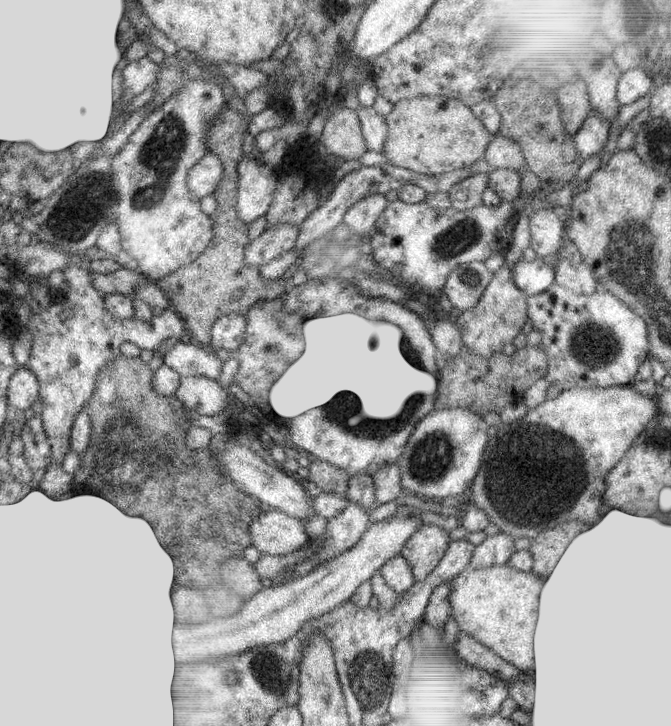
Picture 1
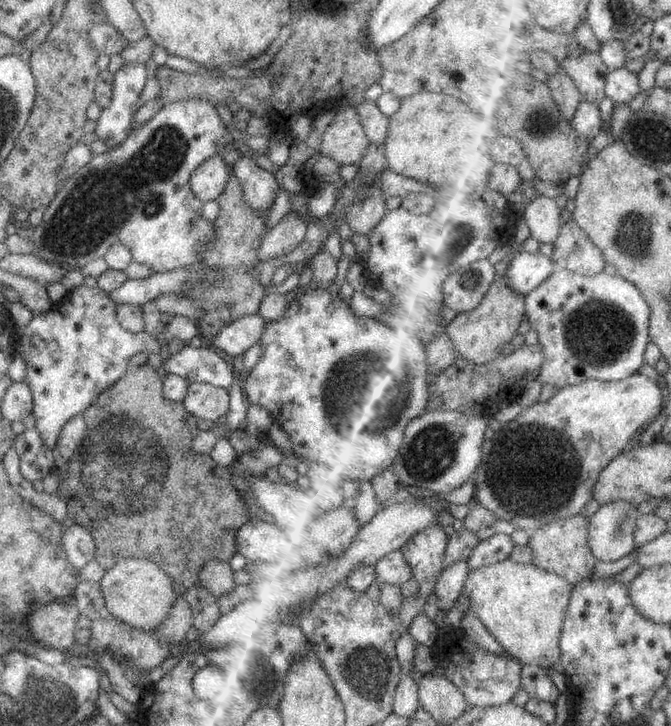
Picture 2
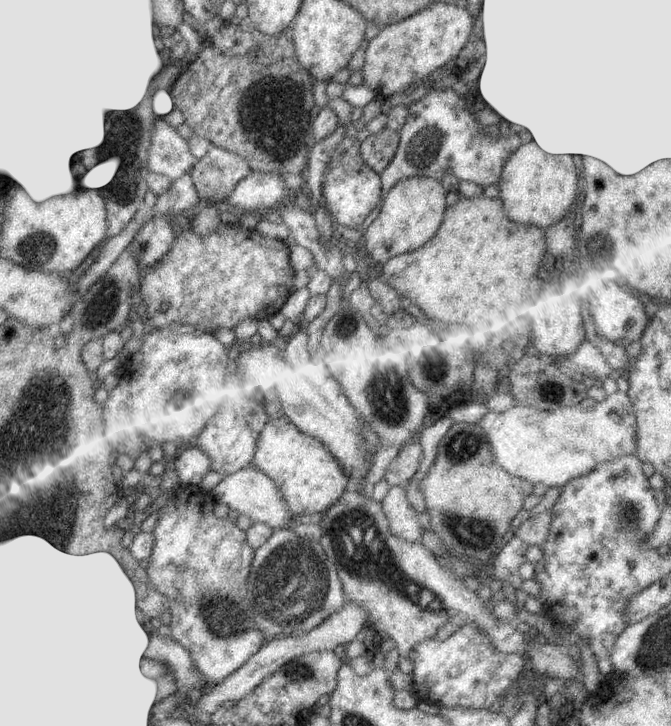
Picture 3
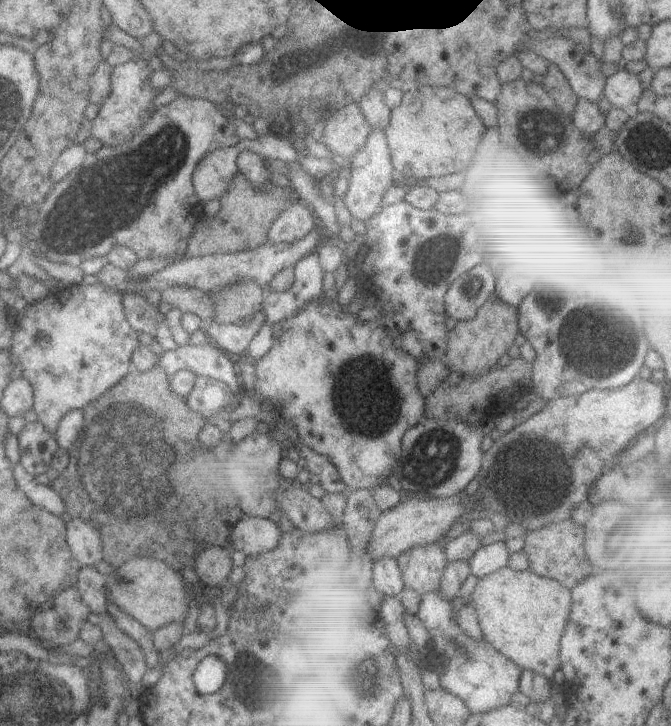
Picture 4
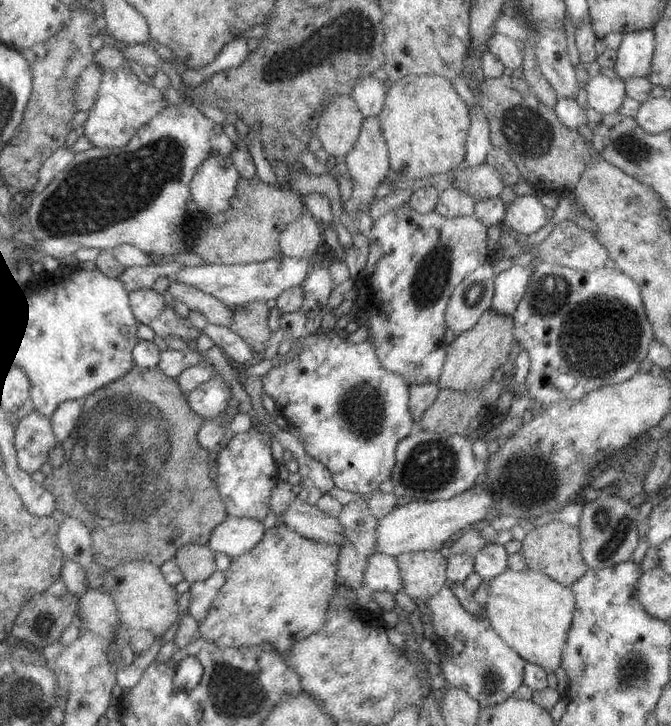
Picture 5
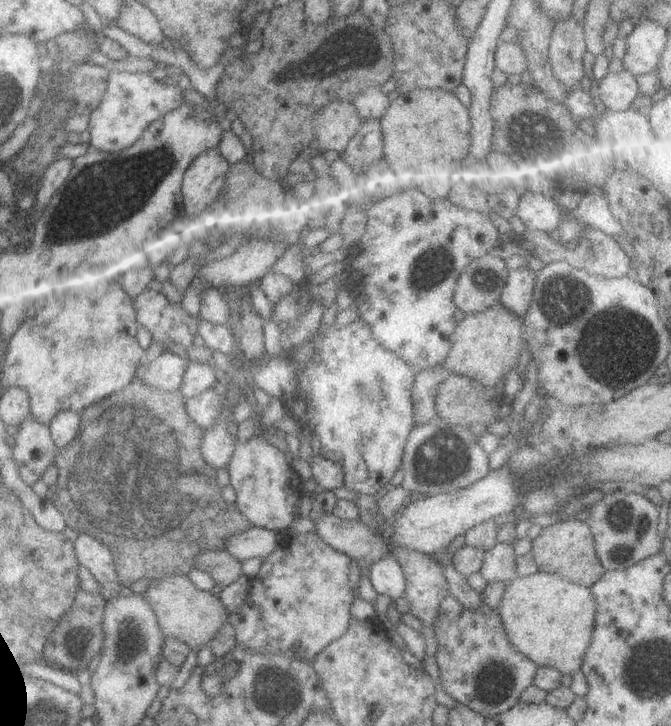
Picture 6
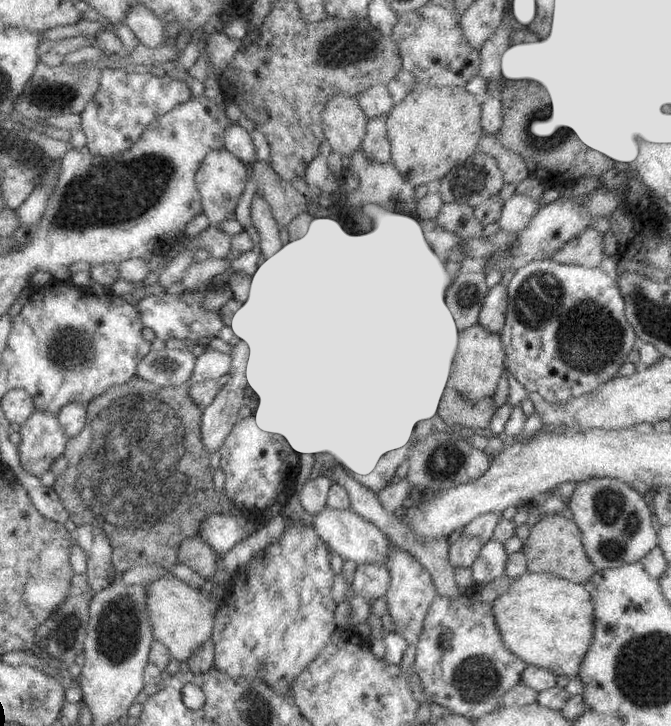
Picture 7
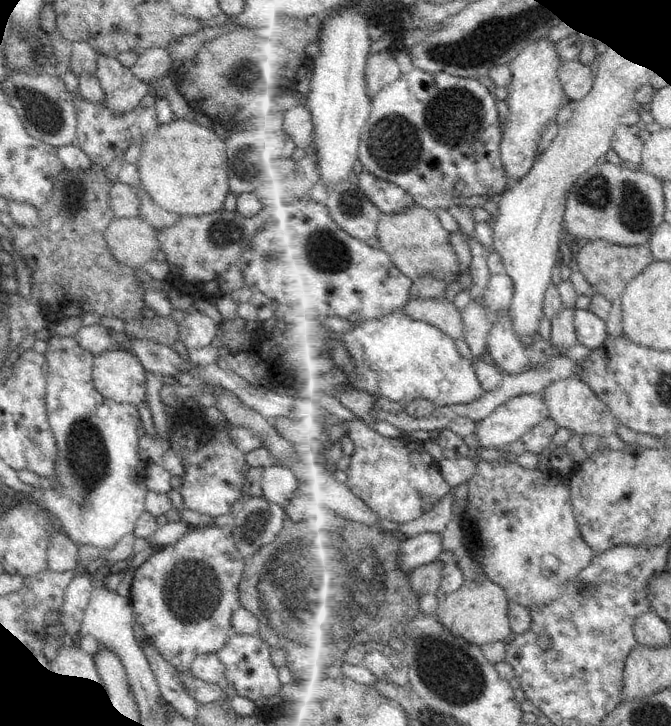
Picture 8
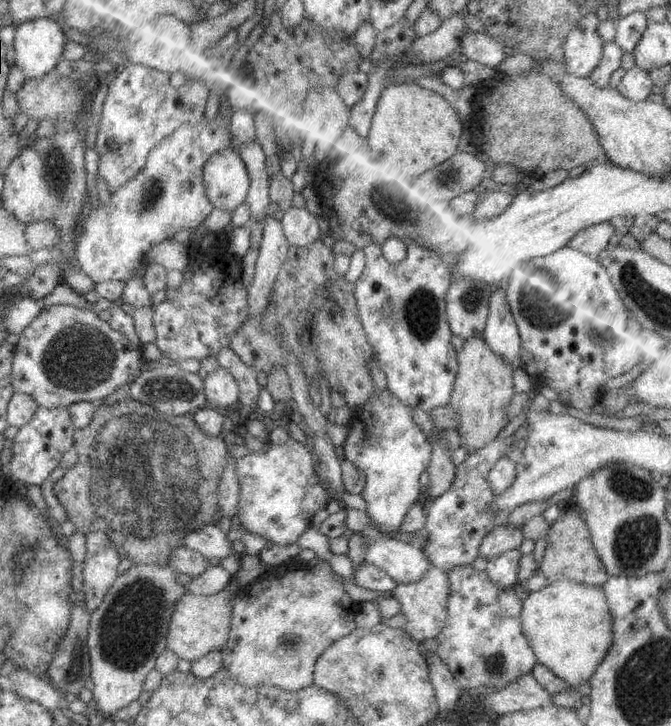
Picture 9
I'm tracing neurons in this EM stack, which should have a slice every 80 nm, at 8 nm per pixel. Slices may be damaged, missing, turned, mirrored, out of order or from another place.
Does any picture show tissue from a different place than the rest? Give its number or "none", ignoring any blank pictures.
3

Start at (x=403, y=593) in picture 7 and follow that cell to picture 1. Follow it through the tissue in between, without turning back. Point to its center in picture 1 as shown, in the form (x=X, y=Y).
(x=423, y=551)

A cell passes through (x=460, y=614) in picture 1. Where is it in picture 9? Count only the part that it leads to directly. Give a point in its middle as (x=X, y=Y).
(x=567, y=629)

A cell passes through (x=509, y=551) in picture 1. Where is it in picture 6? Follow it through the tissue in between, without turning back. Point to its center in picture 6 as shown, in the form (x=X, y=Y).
(x=499, y=566)

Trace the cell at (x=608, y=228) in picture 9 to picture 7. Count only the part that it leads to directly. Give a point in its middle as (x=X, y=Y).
(x=585, y=248)

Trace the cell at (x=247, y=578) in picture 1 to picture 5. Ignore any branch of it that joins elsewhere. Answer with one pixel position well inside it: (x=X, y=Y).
(x=198, y=562)

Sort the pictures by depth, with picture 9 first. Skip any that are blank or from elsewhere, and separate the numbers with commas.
9, 8, 7, 6, 5, 4, 2, 1

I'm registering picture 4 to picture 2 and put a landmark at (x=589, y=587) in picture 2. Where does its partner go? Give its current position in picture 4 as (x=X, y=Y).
(x=587, y=593)

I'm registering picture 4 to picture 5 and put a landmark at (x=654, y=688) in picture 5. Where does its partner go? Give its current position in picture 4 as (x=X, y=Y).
(x=658, y=691)

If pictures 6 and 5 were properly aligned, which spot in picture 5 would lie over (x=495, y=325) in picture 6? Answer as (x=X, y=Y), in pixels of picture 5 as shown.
(x=484, y=341)

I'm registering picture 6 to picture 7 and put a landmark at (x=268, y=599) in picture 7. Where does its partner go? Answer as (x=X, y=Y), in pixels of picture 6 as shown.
(x=287, y=594)

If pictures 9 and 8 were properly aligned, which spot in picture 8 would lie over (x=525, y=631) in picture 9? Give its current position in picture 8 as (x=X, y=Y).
(x=656, y=343)

